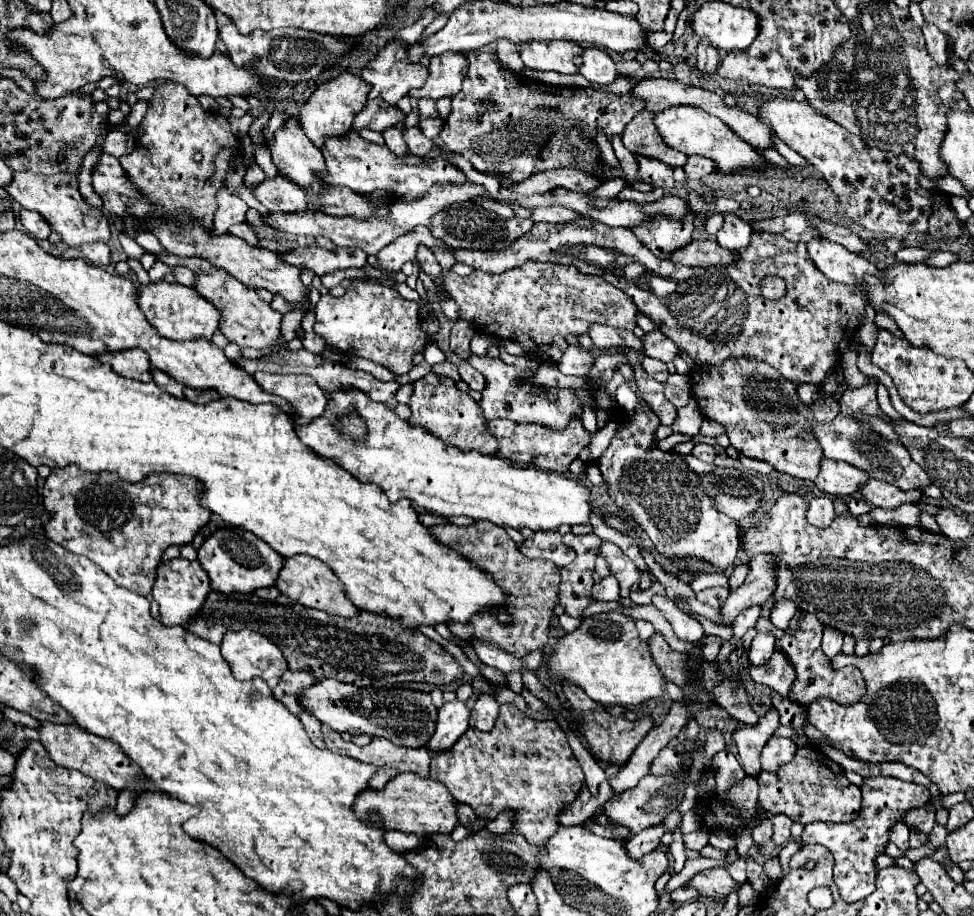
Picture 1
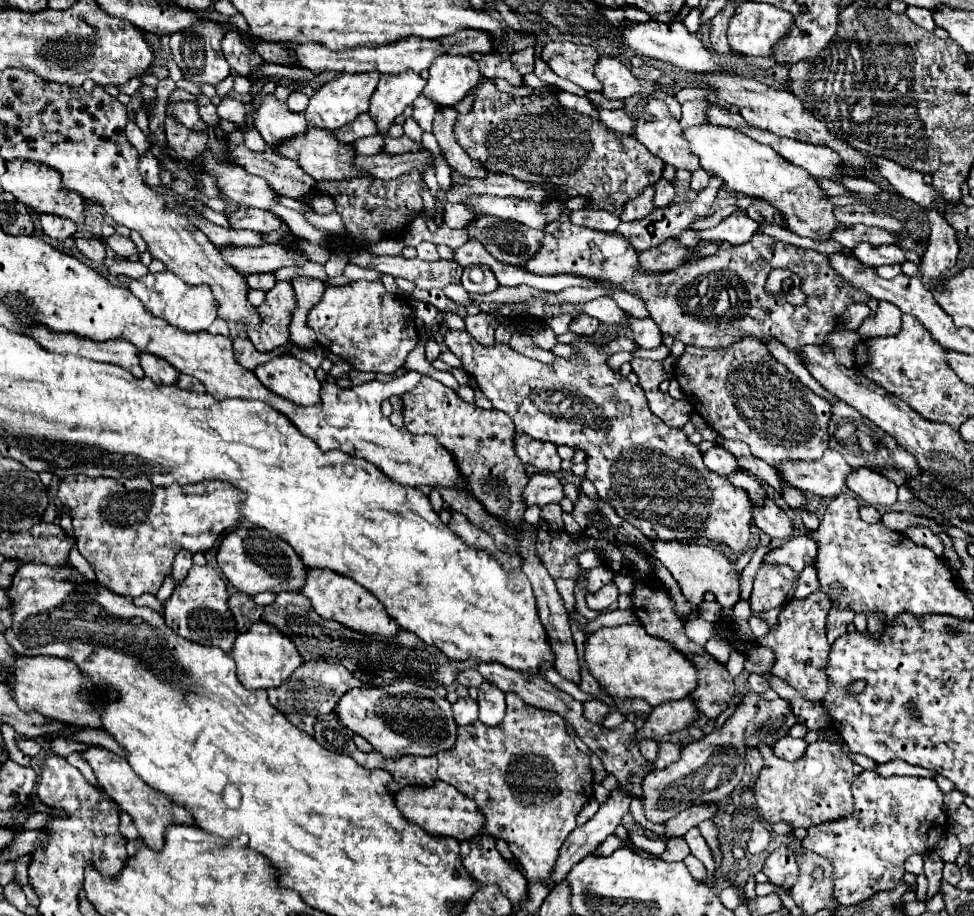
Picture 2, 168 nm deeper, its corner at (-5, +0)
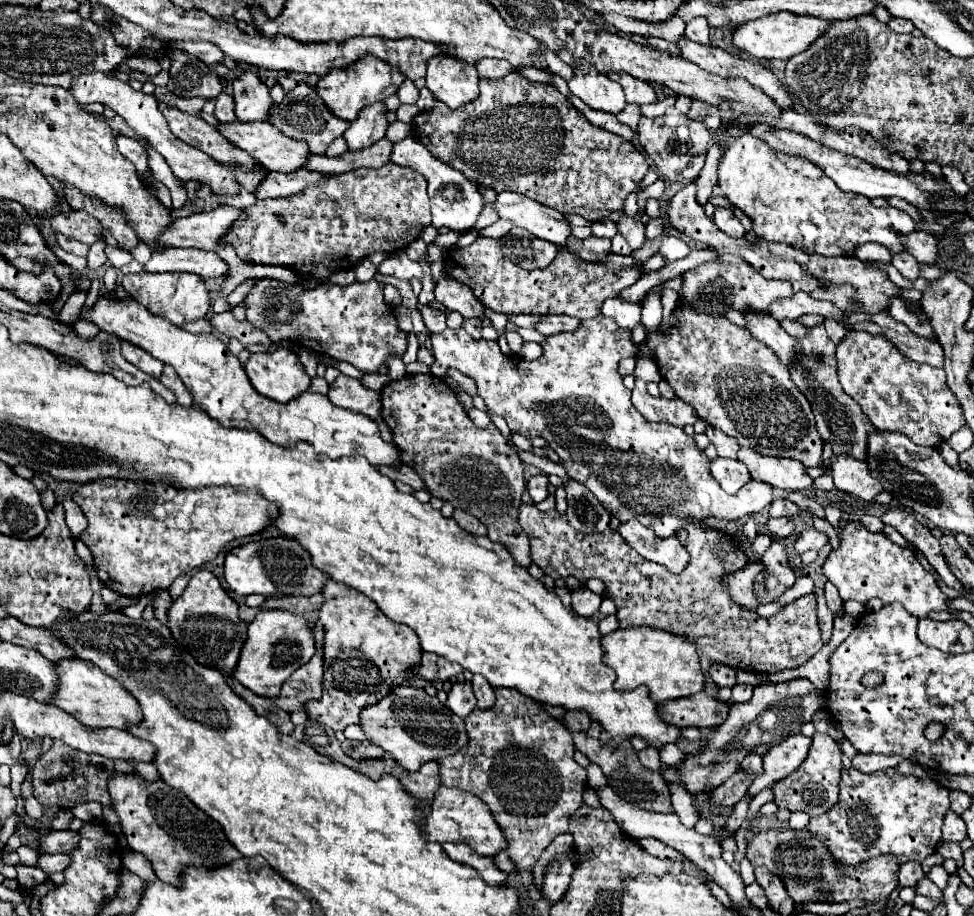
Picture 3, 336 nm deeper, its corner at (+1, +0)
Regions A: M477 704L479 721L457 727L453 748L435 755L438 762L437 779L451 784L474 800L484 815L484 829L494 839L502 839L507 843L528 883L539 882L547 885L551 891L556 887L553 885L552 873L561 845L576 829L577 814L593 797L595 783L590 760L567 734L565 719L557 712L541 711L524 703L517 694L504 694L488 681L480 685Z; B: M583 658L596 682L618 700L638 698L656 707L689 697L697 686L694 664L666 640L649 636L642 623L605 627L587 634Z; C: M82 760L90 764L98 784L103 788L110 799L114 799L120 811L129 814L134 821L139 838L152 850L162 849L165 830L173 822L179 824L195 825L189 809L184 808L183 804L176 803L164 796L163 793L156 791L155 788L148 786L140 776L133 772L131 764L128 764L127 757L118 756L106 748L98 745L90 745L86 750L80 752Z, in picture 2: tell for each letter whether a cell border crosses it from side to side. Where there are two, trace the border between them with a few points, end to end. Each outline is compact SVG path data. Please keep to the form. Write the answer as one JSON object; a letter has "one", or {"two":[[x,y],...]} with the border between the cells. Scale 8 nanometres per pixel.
{"A":{"two":[[505,694],[506,706],[500,722],[496,725],[489,725],[478,721]]},"B":"one","C":"one"}

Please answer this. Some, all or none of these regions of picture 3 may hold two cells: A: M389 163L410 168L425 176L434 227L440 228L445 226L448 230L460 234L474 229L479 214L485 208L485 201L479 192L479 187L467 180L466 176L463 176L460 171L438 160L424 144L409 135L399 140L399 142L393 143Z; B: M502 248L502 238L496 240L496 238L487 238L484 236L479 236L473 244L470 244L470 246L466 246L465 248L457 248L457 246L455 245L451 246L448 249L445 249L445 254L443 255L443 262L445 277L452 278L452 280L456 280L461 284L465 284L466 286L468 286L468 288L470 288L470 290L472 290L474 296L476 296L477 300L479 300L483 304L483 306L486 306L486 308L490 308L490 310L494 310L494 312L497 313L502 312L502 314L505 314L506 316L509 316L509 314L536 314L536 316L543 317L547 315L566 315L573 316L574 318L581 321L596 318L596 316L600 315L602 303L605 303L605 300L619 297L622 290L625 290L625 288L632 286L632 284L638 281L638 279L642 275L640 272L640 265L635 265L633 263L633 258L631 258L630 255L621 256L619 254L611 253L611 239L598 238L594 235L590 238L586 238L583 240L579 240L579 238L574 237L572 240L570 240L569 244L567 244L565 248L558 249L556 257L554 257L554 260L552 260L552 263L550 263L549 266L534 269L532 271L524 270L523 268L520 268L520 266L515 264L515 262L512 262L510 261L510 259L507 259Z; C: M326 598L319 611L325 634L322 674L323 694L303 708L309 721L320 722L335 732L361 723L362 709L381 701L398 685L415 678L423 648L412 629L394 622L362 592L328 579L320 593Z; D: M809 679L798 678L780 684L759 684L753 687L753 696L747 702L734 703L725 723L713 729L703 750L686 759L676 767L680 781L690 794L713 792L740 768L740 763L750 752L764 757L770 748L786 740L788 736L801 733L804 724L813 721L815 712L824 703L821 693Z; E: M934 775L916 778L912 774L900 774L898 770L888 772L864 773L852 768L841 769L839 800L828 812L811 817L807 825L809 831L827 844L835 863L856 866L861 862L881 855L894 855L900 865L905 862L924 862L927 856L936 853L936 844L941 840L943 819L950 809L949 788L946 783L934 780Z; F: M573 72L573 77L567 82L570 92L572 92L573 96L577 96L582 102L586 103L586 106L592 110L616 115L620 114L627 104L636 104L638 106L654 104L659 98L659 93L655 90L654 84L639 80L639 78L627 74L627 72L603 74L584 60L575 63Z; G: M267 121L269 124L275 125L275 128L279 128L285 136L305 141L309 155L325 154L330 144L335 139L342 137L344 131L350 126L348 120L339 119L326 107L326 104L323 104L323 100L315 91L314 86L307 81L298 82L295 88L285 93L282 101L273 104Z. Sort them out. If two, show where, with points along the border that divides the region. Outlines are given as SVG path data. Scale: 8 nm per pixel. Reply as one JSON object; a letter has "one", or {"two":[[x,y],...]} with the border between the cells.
{"A":"one","B":{"two":[[565,249],[581,259],[587,260],[604,258],[610,254]]},"C":"one","D":"one","E":"one","F":{"two":[[606,75],[621,87],[627,103]]},"G":"one"}

